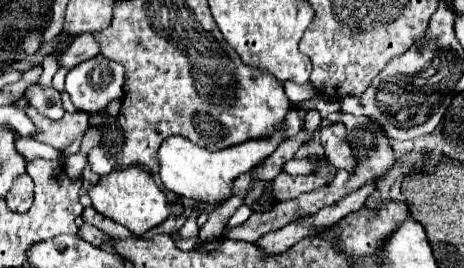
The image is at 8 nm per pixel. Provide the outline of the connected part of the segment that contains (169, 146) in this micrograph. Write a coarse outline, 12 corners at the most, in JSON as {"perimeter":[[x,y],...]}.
{"perimeter":[[289,109],[261,139],[221,151],[171,135],[157,151],[161,181],[197,203],[221,203],[235,177],[301,129]]}

